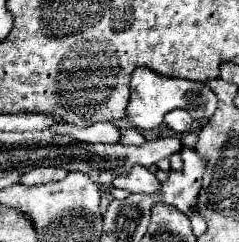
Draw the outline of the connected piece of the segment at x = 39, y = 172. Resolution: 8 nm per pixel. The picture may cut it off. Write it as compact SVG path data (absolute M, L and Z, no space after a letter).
M37 167L29 173L25 173L19 183L31 187L31 185L41 185L41 183L49 183L49 181L59 181L65 175L67 175L67 171L59 169L59 167Z

